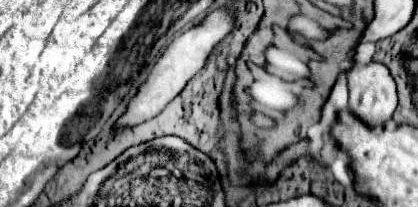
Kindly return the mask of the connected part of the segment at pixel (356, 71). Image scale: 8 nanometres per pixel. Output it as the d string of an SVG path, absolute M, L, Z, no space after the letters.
M354 63L348 71L348 89L350 89L350 111L368 127L372 129L384 129L384 125L392 119L392 113L398 105L396 97L396 83L382 63L370 63L366 67Z

